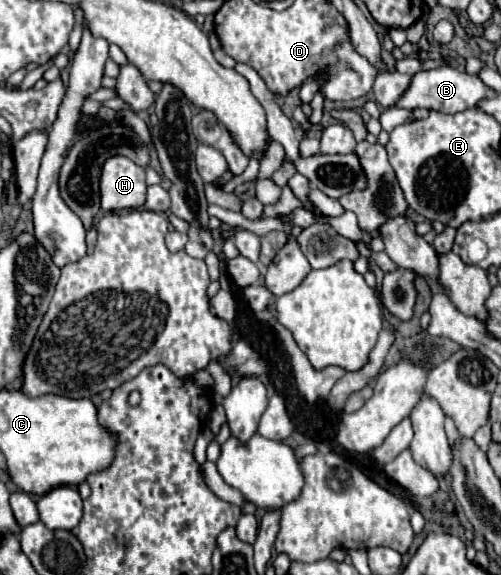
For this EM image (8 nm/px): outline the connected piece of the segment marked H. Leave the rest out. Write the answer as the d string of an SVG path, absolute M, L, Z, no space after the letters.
M126 156L108 158L100 178L102 210L130 210L146 202L146 172Z

